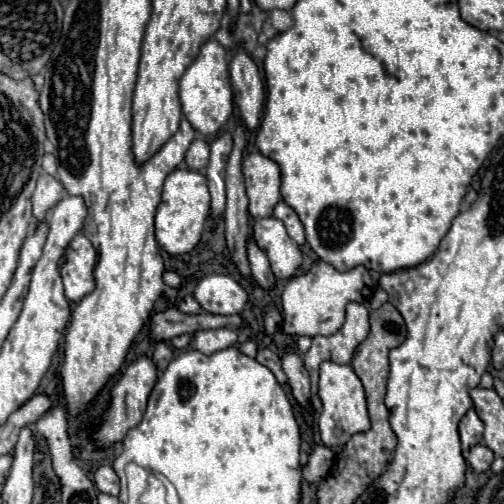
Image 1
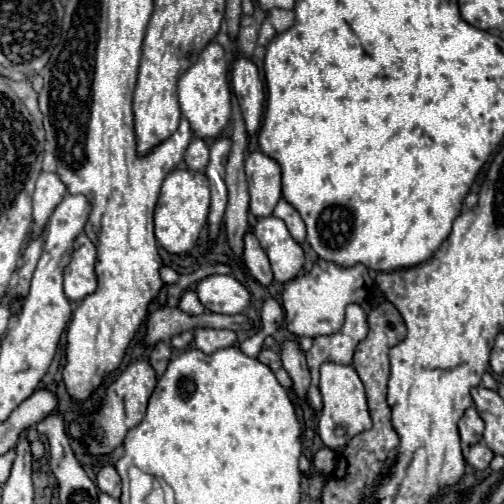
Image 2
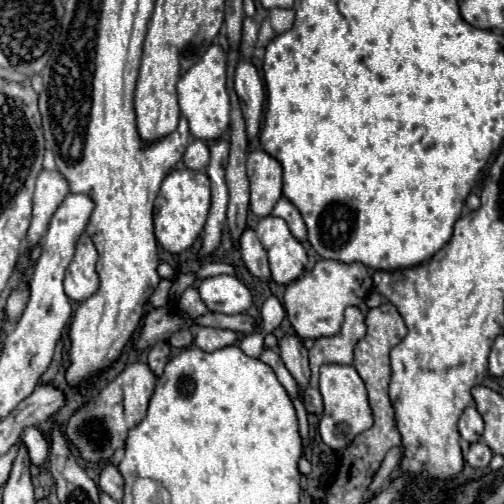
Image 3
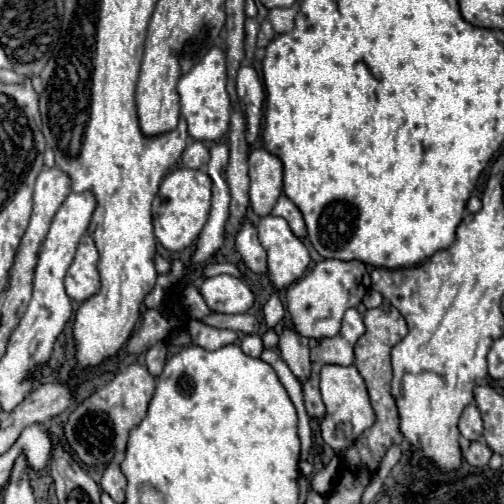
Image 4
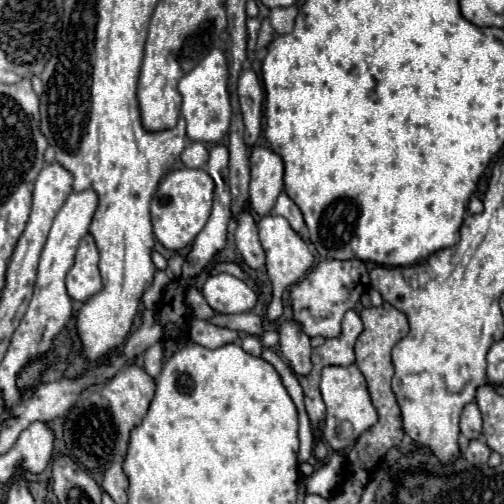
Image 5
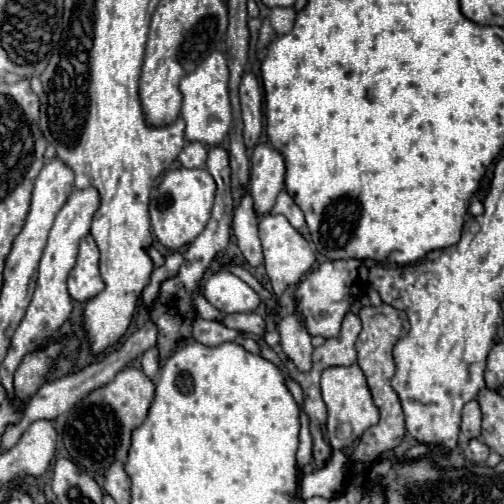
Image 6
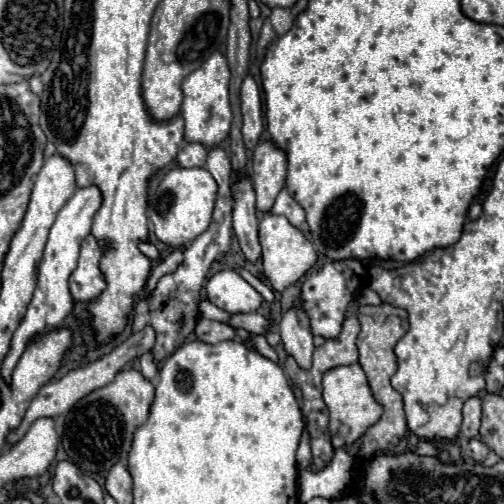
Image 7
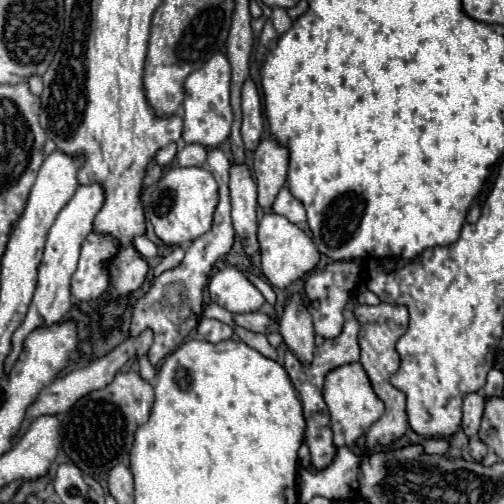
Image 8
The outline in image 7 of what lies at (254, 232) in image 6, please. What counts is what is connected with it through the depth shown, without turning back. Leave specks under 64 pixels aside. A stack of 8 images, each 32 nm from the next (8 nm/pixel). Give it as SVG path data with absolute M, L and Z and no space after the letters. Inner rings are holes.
M250 178L244 180L244 184L236 184L232 192L234 192L234 212L232 212L234 234L238 238L238 244L246 260L256 264L262 258L262 248L258 240L258 218L256 218L254 192L252 192Z

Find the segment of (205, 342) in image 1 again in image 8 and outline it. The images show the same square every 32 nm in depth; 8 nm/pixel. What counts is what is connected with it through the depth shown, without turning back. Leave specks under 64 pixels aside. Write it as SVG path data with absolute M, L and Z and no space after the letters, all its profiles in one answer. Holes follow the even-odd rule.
M202 318L200 324L198 324L198 338L206 340L206 342L222 342L222 340L228 340L234 336L234 330L228 326L228 324L222 324L218 320L208 320L208 318Z

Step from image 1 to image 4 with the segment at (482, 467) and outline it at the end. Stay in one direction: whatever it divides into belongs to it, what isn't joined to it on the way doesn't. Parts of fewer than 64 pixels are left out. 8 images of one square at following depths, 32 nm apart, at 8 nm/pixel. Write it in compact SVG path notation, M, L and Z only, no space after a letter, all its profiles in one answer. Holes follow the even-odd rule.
M472 442L464 458L470 466L488 466L490 456L492 456L492 450L484 442Z

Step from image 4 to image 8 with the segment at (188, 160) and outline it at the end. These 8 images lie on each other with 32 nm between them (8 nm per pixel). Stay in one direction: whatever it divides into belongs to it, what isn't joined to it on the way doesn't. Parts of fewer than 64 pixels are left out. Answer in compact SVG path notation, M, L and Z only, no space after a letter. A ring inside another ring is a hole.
M186 144L182 150L178 150L176 160L180 166L204 166L206 164L206 148L200 144Z

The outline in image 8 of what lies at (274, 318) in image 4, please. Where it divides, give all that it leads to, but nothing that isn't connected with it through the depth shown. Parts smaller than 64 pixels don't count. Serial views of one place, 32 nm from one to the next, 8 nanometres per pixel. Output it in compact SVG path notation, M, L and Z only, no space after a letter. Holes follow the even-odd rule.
M264 214L258 226L258 242L260 242L260 260L262 260L262 274L268 278L268 282L274 288L284 290L292 282L300 280L306 272L310 272L318 260L320 254L314 246L314 242L288 218L278 214Z

